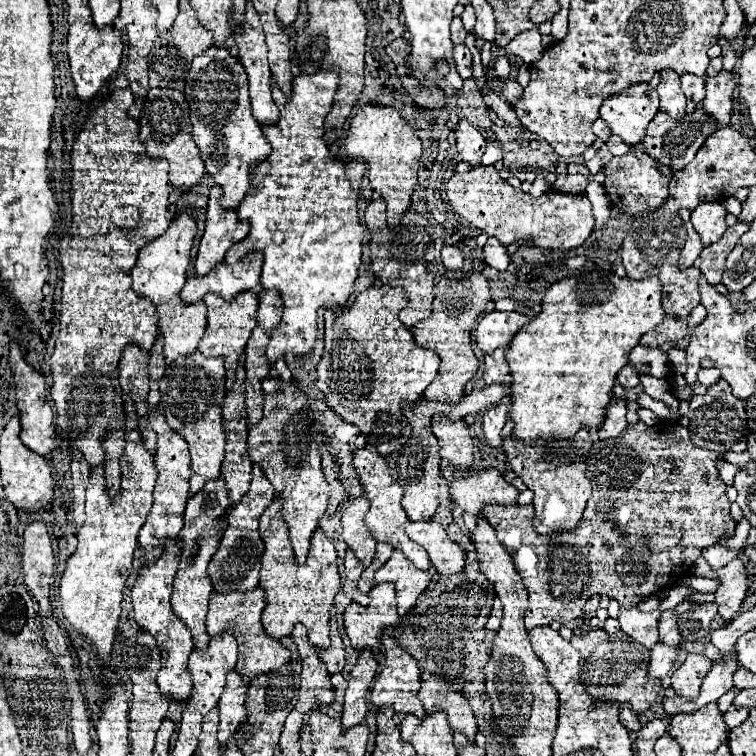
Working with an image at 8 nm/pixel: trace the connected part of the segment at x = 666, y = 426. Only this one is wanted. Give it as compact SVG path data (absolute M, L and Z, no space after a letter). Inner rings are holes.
M636 422L636 424L628 424L628 430L624 430L624 434L616 436L616 438L608 438L608 440L598 440L592 444L592 448L588 450L588 480L592 482L592 496L584 508L584 514L582 514L582 520L578 522L578 526L572 530L572 532L562 532L558 534L556 538L556 544L554 544L554 534L550 536L542 536L534 530L533 518L534 507L532 504L526 504L526 506L520 506L520 504L484 504L482 512L484 516L488 518L488 522L494 526L496 534L498 534L498 540L500 544L510 552L512 560L514 560L514 566L518 570L518 574L522 576L522 582L528 590L528 596L530 596L530 604L528 604L528 610L524 614L526 618L526 628L536 628L536 626L544 626L544 624L550 624L552 620L558 620L558 622L564 622L562 618L568 620L574 620L580 616L582 612L582 606L584 602L594 596L594 594L606 594L614 600L618 600L620 604L624 606L636 606L638 602L642 602L644 598L648 598L654 590L658 588L672 588L676 586L676 582L680 584L686 576L690 576L690 570L692 570L692 564L694 560L702 554L702 550L706 546L712 546L718 542L718 538L722 534L734 534L734 528L736 528L736 522L730 518L730 500L726 496L726 484L722 482L720 474L718 474L718 468L716 468L716 460L722 460L722 456L710 452L710 450L702 450L702 448L696 448L690 438L688 438L688 430L678 424L678 422L660 422L656 426L646 426L644 422Z

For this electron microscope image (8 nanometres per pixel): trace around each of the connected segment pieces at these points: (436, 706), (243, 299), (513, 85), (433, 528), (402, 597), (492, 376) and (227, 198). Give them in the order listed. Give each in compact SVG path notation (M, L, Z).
M422 674L418 698L424 704L426 714L430 714L434 710L444 710L448 714L450 728L464 732L468 736L468 740L474 740L478 726L476 726L470 702L462 694L462 690L452 688L448 684L448 680L454 680L454 678Z
M244 290L238 294L234 300L224 300L214 292L208 292L204 296L204 304L208 306L208 326L206 332L198 344L198 350L206 356L220 356L224 358L226 370L236 370L238 368L238 358L244 352L244 346L250 338L250 332L256 326L256 310L258 310L258 296L252 290Z
M510 80L510 82L506 82L506 84L502 86L502 96L506 98L506 100L510 100L510 102L516 102L516 100L522 96L522 86L520 86L518 82Z
M418 520L406 524L406 534L410 540L418 542L440 574L456 574L464 568L464 550L456 546L444 532L444 528L434 520Z
M394 550L392 558L380 568L380 572L376 572L376 584L380 582L392 582L396 586L396 598L398 598L398 614L406 614L414 602L418 600L418 596L422 594L422 590L430 584L432 574L418 570L416 566L404 566L404 552L402 550Z
M498 348L492 354L484 356L484 384L510 384L512 376L506 362L506 350Z
M212 44L206 52L198 54L192 60L184 94L192 112L192 136L200 148L206 172L218 186L224 188L220 204L224 208L236 208L250 190L250 168L268 158L272 148L270 142L264 138L260 124L252 116L244 66L226 48Z

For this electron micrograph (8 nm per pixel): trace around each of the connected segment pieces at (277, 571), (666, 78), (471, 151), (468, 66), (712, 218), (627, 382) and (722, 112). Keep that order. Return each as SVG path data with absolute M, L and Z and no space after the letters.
M276 496L260 516L260 536L265 545L262 554L262 570L260 570L260 588L266 590L266 598L268 598L268 604L262 614L262 626L266 634L280 640L292 632L292 626L296 622L302 622L308 628L310 642L316 648L326 648L330 644L330 638L328 638L330 606L340 588L340 576L338 576L338 564L336 564L338 554L334 550L334 544L324 536L320 528L316 528L306 562L302 566L296 564L288 528L282 518L280 496Z
M672 68L660 72L658 94L660 110L666 110L672 118L682 118L682 114L686 114L686 96L680 90L680 76Z
M460 120L456 126L456 146L458 154L464 162L476 166L480 164L480 158L486 150L486 140L478 132L476 126L472 126L468 120Z
M466 44L454 46L454 64L456 64L458 74L460 74L464 80L466 80L466 78L472 78L472 54L470 54L470 50L466 48Z
M706 202L692 212L692 224L700 234L704 246L718 242L720 236L726 232L724 218L726 218L726 210L720 202Z
M624 366L618 374L618 382L624 386L624 388L636 388L638 382L640 382L640 374L632 368L632 366Z
M720 72L712 78L706 78L706 98L702 106L718 122L718 126L730 122L732 98L734 98L734 76L730 72Z

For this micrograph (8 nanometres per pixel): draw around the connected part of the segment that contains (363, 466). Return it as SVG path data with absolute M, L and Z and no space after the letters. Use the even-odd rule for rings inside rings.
M366 444L364 448L354 452L354 468L360 476L360 482L364 486L366 496L372 502L372 506L366 514L368 530L372 532L372 536L378 542L392 542L394 544L394 540L404 532L404 524L408 522L408 516L406 516L406 512L402 512L402 506L400 506L400 500L404 496L402 488L392 480L392 476L388 472L388 466L386 466L386 460L378 454L376 446L372 446L372 444Z

